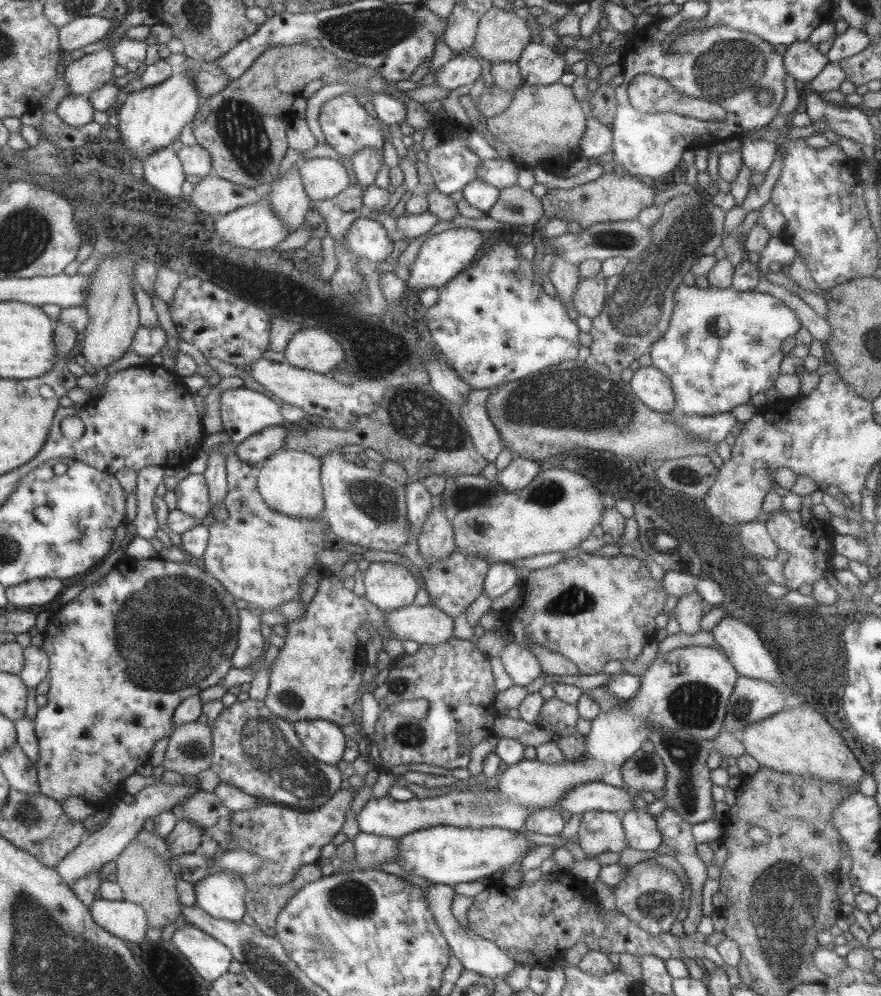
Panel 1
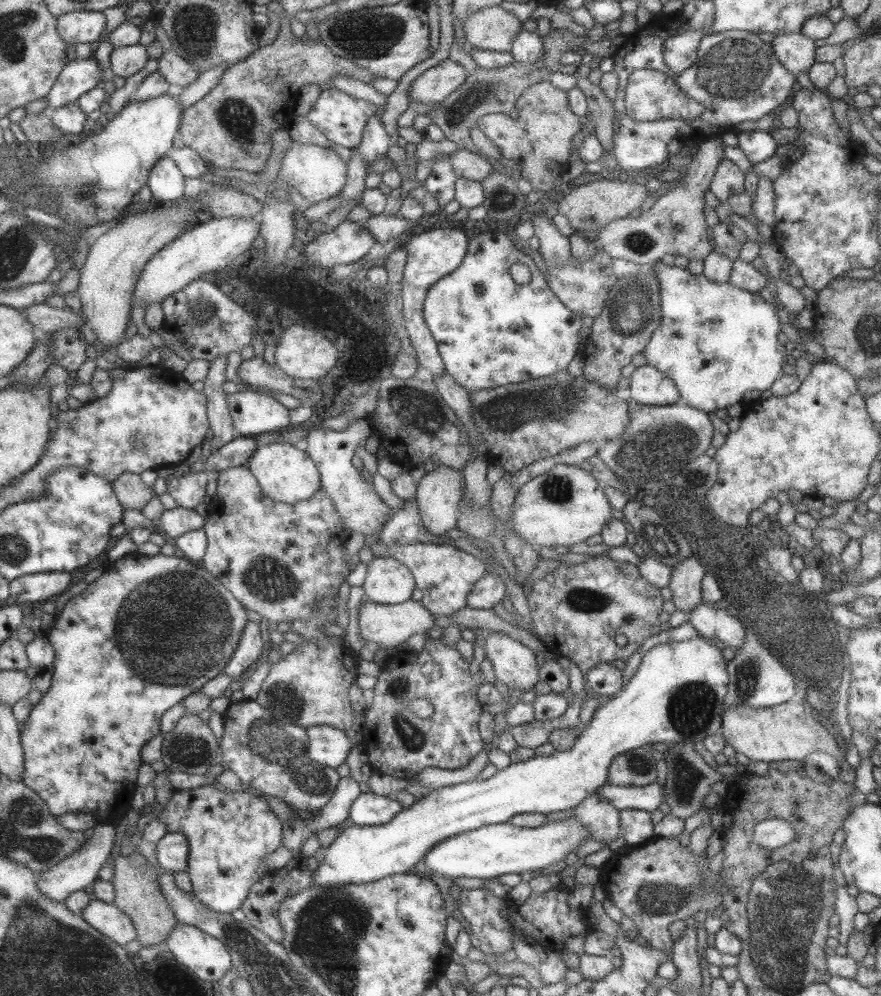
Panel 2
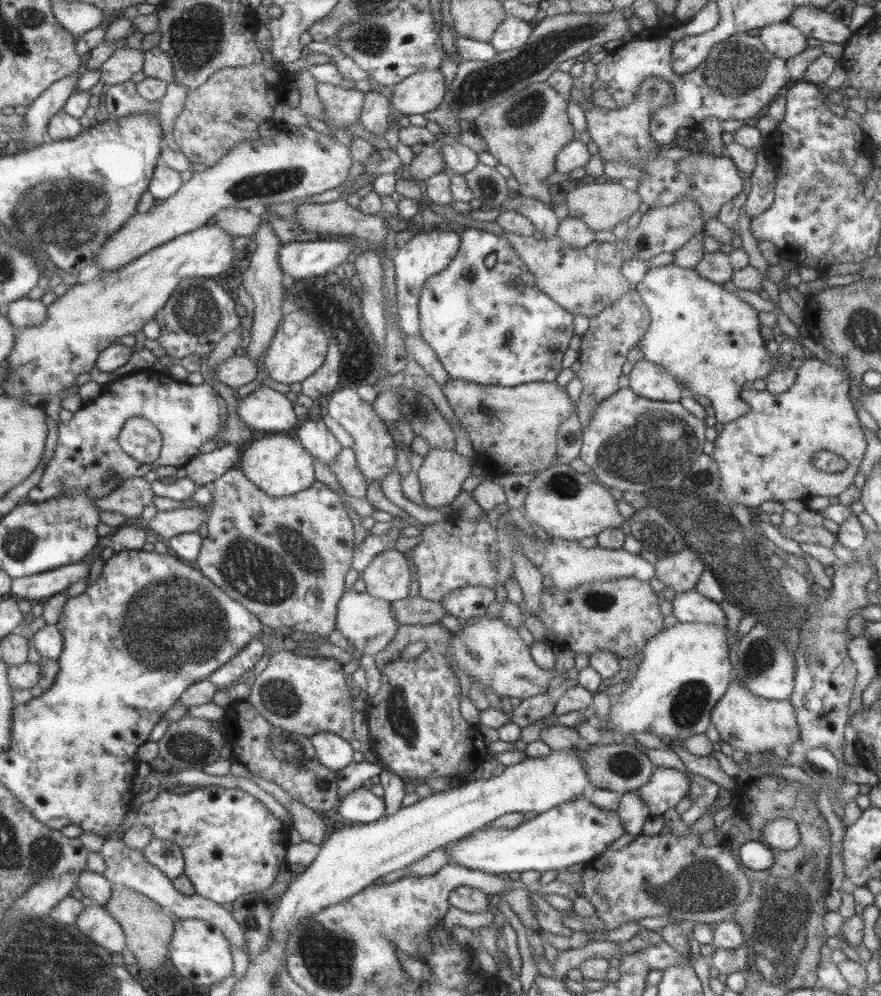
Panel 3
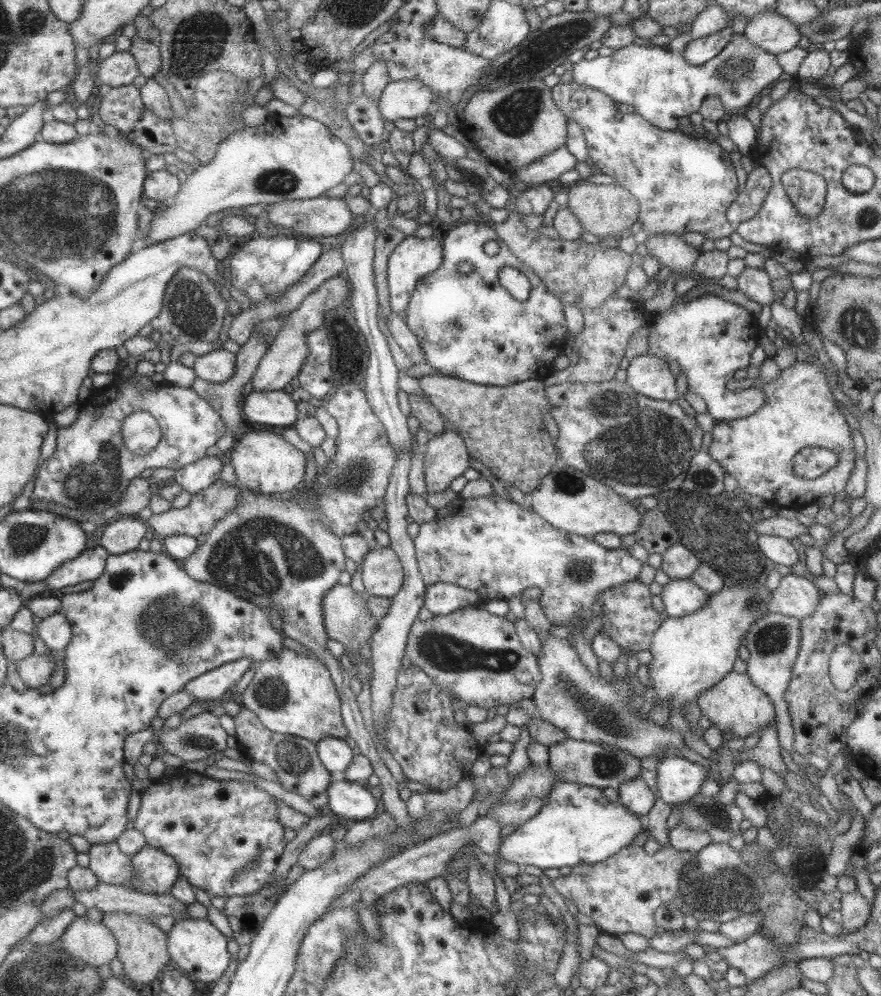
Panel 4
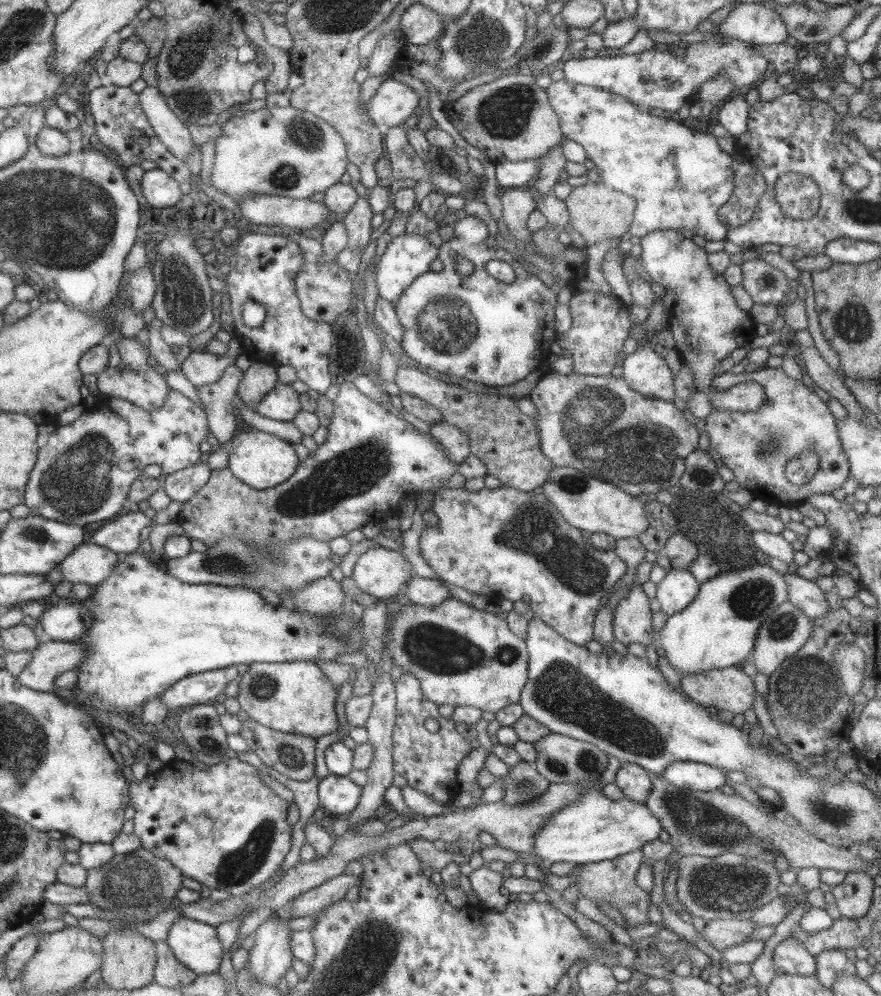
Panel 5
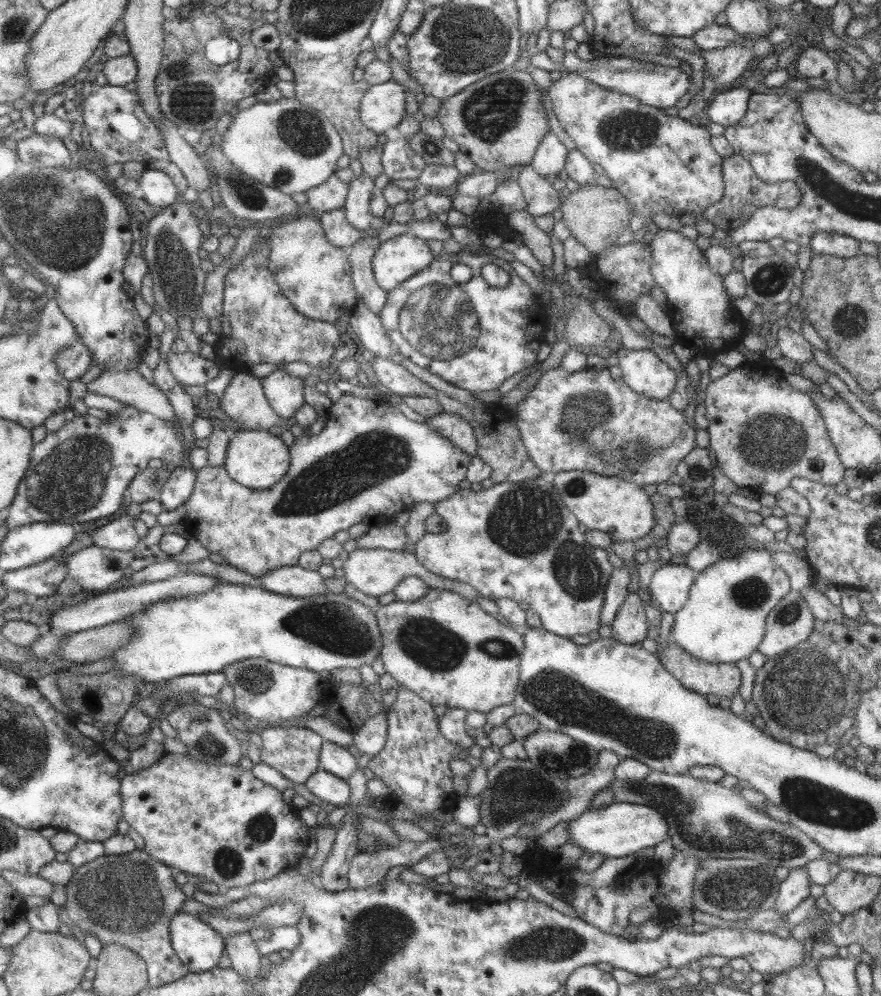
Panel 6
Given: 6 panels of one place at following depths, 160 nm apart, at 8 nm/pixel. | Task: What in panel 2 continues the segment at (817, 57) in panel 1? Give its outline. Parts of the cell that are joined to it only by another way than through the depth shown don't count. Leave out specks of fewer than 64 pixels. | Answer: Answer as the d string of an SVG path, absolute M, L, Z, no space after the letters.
M779 33L770 42L777 60L796 76L806 70L814 62L815 44L803 33Z

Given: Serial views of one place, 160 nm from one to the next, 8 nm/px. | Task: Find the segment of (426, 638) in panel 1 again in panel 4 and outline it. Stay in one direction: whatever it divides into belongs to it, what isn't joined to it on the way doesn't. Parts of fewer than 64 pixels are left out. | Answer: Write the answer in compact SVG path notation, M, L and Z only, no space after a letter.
M337 583L322 596L320 602L322 623L327 638L341 642L345 650L353 653L359 664L362 658L358 648L363 643L368 643L376 627L376 619L371 618L368 613L364 596L365 593L355 593L349 585Z

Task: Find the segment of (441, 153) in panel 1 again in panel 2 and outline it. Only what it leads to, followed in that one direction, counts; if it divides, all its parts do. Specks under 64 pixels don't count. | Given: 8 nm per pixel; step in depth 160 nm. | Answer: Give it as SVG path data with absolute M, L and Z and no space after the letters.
M448 155L434 158L429 176L424 180L424 189L438 200L438 206L445 206L454 198L454 182L457 176L452 173Z

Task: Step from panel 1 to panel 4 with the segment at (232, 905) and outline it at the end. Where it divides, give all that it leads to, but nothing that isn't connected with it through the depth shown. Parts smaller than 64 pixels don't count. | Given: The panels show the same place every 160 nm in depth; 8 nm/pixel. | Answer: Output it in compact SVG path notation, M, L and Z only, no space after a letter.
M175 767L174 769L175 772L171 776L160 777L151 786L139 791L141 801L134 820L135 830L143 835L149 847L163 850L165 854L173 858L177 863L180 874L193 886L198 886L209 893L210 896L243 896L257 892L269 880L270 874L275 870L277 861L286 846L285 838L283 838L284 827L277 820L277 804L275 802L278 801L273 796L269 796L267 791L263 790L258 783L243 782L243 780L215 780L204 774L182 769L182 767Z

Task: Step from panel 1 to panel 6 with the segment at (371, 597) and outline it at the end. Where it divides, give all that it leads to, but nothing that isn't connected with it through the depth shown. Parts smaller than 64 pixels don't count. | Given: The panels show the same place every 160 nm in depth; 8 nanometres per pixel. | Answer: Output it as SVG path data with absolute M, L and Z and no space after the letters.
M359 548L352 550L342 562L345 581L352 584L359 592L369 596L378 597L387 594L394 589L394 586L407 576L415 576L423 581L431 589L440 589L459 594L463 598L475 601L480 596L478 590L464 582L451 581L447 578L440 578L438 575L427 571L415 555L402 550L385 550L384 548Z

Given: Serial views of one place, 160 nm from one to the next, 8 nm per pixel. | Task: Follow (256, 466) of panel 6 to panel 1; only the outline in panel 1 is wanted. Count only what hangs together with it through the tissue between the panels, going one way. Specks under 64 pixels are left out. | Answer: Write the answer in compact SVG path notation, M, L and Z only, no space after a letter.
M281 448L257 465L256 487L265 504L277 512L300 519L322 516L324 500L320 485L320 458L303 451Z

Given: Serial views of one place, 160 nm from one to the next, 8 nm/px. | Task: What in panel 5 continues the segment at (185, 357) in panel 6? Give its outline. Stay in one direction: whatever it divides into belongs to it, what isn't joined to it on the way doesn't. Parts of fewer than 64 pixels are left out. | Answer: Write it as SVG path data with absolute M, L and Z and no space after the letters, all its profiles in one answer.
M236 336L231 338L228 345L227 352L221 356L191 351L189 356L180 362L181 373L196 388L217 382L227 366L234 364L236 358L243 352Z

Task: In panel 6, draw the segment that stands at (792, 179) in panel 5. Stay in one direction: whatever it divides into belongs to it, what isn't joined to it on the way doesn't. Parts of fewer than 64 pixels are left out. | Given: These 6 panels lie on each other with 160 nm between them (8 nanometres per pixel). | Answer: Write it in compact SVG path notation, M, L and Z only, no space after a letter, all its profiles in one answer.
M735 152L722 158L721 172L724 184L723 196L717 202L707 206L702 216L725 231L731 228L731 222L738 216L750 216L753 211L760 209L790 209L797 206L801 196L796 184L790 180L783 180L780 183L759 180L749 162Z

